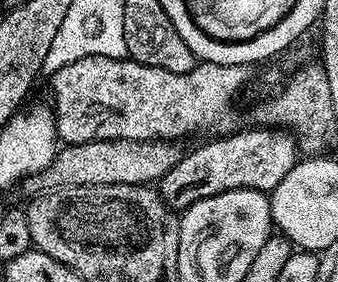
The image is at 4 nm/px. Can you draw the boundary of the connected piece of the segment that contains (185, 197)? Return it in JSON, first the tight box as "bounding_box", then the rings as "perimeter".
{"bounding_box":[159,125,299,213],"perimeter":[[[264,125],[254,126],[254,131],[234,130],[228,135],[210,138],[210,143],[197,147],[194,151],[186,150],[181,159],[167,174],[159,180],[161,200],[178,213],[184,213],[195,201],[203,201],[203,197],[215,197],[219,193],[227,193],[231,189],[255,189],[266,193],[275,189],[293,166],[299,161],[297,140],[284,129],[270,129]]]}

